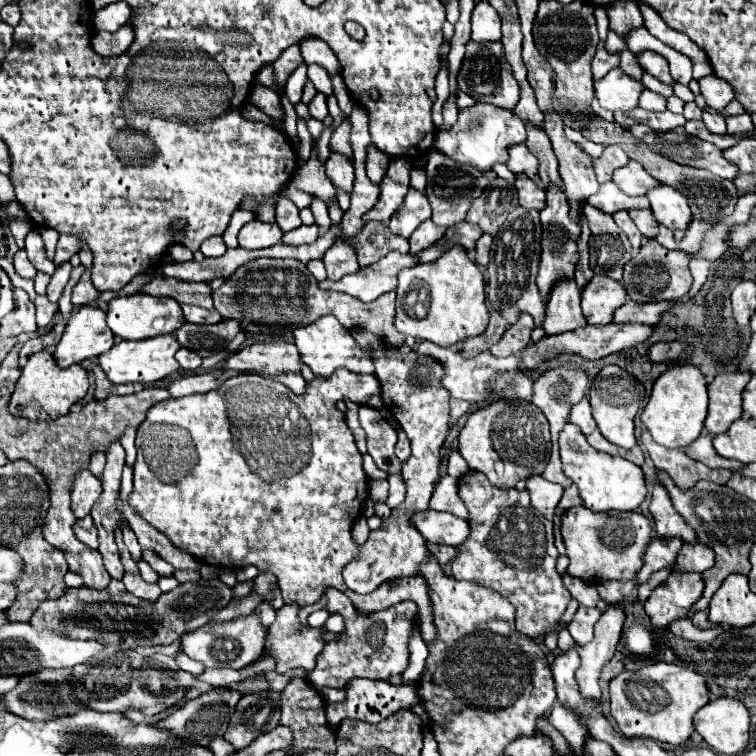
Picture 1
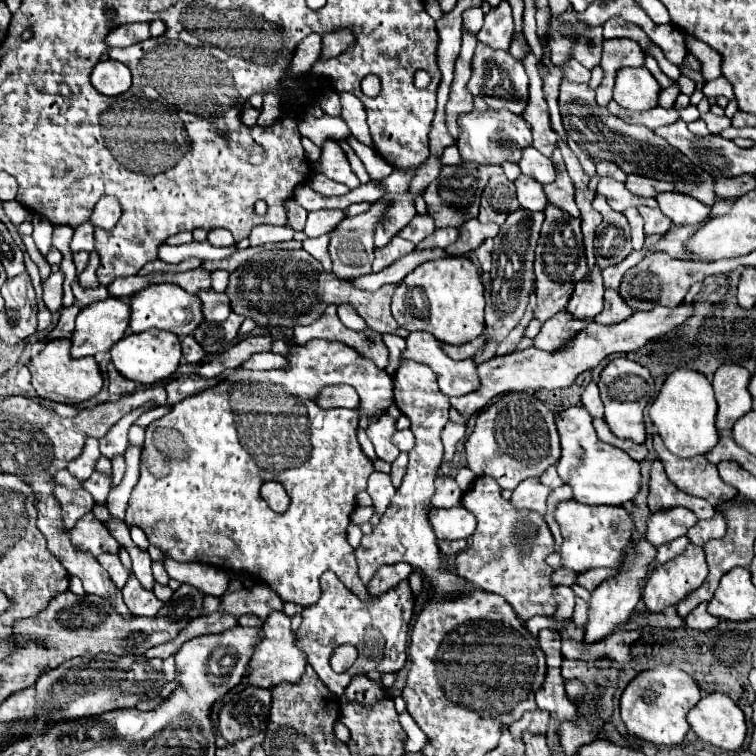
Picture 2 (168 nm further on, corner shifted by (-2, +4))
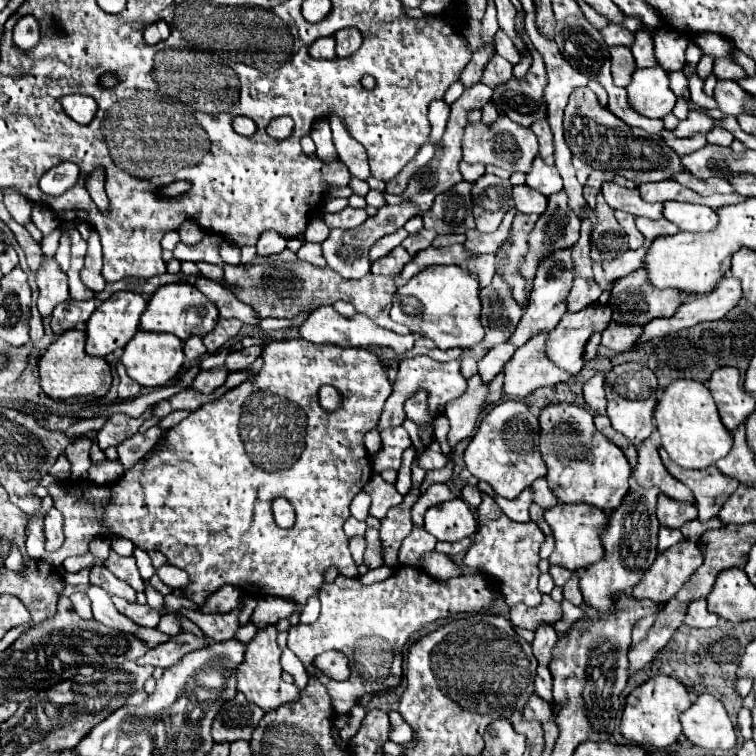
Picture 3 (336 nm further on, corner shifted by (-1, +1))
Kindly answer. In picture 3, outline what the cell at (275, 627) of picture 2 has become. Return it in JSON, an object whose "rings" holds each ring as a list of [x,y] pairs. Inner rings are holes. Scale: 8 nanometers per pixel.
{"rings":[[[267,626],[263,630],[259,630],[255,634],[255,638],[247,644],[245,660],[237,666],[237,690],[243,692],[249,702],[261,706],[265,712],[273,710],[273,708],[279,708],[281,704],[299,700],[297,684],[295,682],[289,684],[281,678],[281,672],[283,672],[281,664],[279,664],[281,650],[279,650],[275,638],[277,638],[277,628],[275,626]]]}

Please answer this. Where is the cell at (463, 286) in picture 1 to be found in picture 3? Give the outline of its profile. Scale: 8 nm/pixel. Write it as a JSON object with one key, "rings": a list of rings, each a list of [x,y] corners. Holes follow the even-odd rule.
{"rings":[[[429,266],[401,286],[393,296],[391,318],[405,324],[413,334],[421,334],[433,340],[441,350],[471,348],[483,340],[483,328],[479,322],[481,302],[479,284],[461,266]]]}

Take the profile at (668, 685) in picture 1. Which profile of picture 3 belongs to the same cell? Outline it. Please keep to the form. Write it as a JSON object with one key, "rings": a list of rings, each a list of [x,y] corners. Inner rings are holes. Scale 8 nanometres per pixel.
{"rings":[[[655,676],[641,686],[637,686],[625,702],[623,716],[621,716],[621,734],[639,746],[653,746],[653,748],[669,748],[681,736],[681,722],[679,716],[691,706],[691,698],[687,688],[671,676]]]}

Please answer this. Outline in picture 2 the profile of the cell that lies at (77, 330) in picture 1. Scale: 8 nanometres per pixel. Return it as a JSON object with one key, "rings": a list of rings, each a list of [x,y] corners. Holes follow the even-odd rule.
{"rings":[[[108,297],[106,301],[92,303],[76,317],[72,335],[72,357],[88,357],[110,347],[126,335],[130,323],[130,305],[122,299]]]}

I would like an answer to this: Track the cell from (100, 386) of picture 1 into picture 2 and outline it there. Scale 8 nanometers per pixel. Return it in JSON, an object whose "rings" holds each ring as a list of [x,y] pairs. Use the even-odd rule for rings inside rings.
{"rings":[[[108,365],[108,379],[110,379],[110,395],[112,397],[122,397],[122,395],[128,395],[128,393],[134,393],[136,391],[136,383],[122,377],[114,365]]]}

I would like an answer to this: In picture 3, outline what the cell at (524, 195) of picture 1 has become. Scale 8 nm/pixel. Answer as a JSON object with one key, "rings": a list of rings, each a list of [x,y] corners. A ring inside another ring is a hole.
{"rings":[[[527,184],[513,188],[515,208],[523,214],[543,214],[547,208],[547,198],[541,196],[537,190],[529,188]]]}

